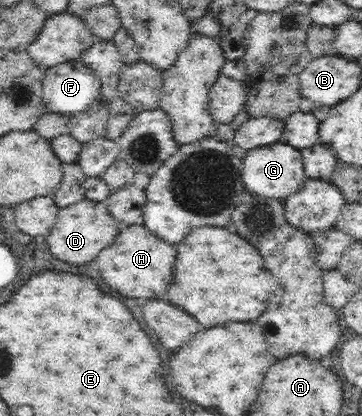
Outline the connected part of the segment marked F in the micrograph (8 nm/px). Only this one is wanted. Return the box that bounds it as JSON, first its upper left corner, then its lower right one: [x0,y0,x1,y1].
[43,60,100,117]

